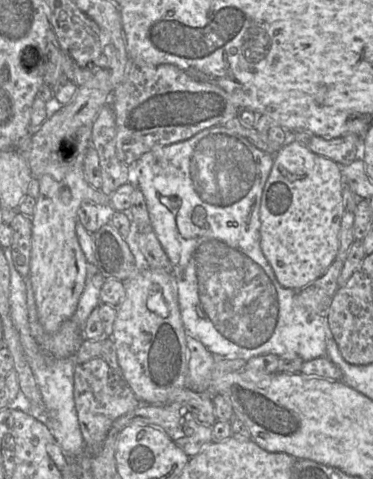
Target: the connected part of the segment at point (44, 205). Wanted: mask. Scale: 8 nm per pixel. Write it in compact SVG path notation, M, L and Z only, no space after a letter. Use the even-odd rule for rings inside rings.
M83 166L72 167L62 180L55 180L48 174L37 180L40 187L31 216L28 277L34 293L39 324L46 334L54 334L63 322L73 317L86 284L88 262L76 235L77 211L83 201L106 205L110 203L110 197L86 182Z

